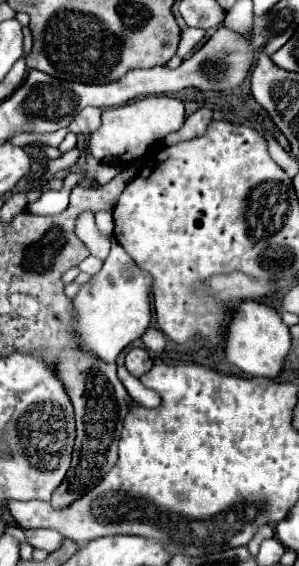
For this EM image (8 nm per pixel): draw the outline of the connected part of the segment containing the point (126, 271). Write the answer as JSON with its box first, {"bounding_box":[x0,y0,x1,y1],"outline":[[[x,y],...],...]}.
{"bounding_box":[74,239,152,361],"outline":[[[112,239],[112,249],[108,259],[104,261],[104,267],[100,273],[92,277],[90,283],[82,285],[80,293],[74,297],[74,307],[76,307],[76,339],[82,341],[82,347],[96,353],[104,361],[116,361],[118,353],[128,347],[132,341],[142,337],[142,333],[150,325],[150,291],[152,291],[152,277],[144,269],[140,269],[134,259],[118,245],[116,239]]]}

